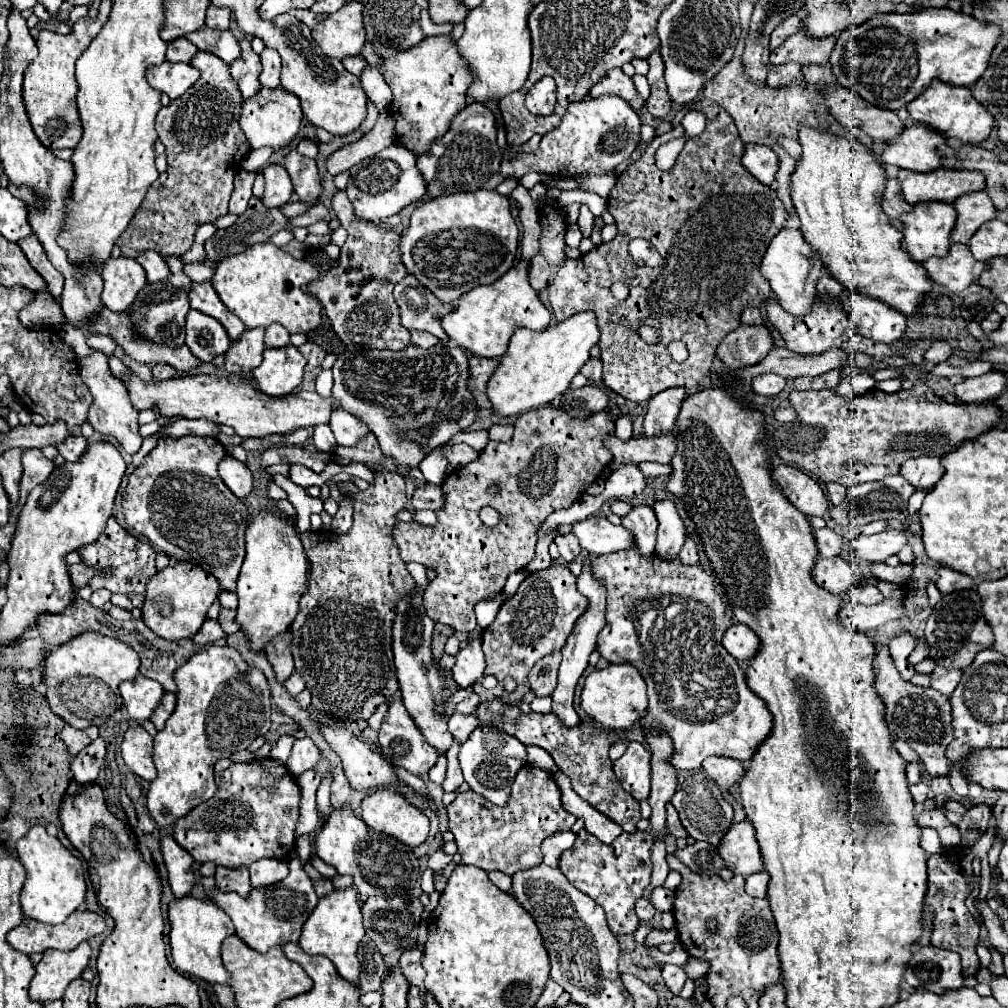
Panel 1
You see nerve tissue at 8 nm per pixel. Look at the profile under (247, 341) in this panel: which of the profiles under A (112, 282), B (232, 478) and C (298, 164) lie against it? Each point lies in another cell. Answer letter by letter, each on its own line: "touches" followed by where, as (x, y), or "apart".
A: apart
B: apart
C: apart

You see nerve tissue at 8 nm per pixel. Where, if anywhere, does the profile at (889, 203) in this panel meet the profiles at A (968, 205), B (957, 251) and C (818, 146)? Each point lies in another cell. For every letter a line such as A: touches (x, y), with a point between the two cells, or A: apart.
A: apart
B: apart
C: touches (882, 205)

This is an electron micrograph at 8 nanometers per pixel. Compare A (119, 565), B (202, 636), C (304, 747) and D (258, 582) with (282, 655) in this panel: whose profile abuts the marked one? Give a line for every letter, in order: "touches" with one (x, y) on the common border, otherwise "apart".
A: apart
B: apart
C: apart
D: touches (275, 638)

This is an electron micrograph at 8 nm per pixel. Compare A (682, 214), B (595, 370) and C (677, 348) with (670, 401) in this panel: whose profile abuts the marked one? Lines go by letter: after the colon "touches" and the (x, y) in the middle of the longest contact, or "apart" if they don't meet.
A: touches (665, 390)
B: apart
C: apart

